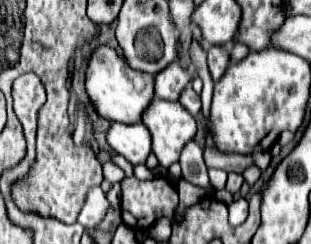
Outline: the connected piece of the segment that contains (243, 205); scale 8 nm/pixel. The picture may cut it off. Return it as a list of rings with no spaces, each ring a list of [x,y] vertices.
[[[236,199],[232,205],[228,205],[228,220],[232,227],[242,225],[248,217],[248,201]]]

